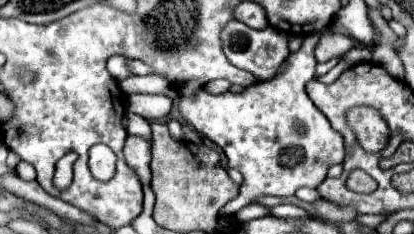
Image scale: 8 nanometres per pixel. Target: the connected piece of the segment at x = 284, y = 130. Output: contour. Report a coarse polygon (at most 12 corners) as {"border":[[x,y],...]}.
{"border":[[314,46],[236,94],[180,98],[244,178],[220,210],[290,198],[342,164],[304,90]]}

